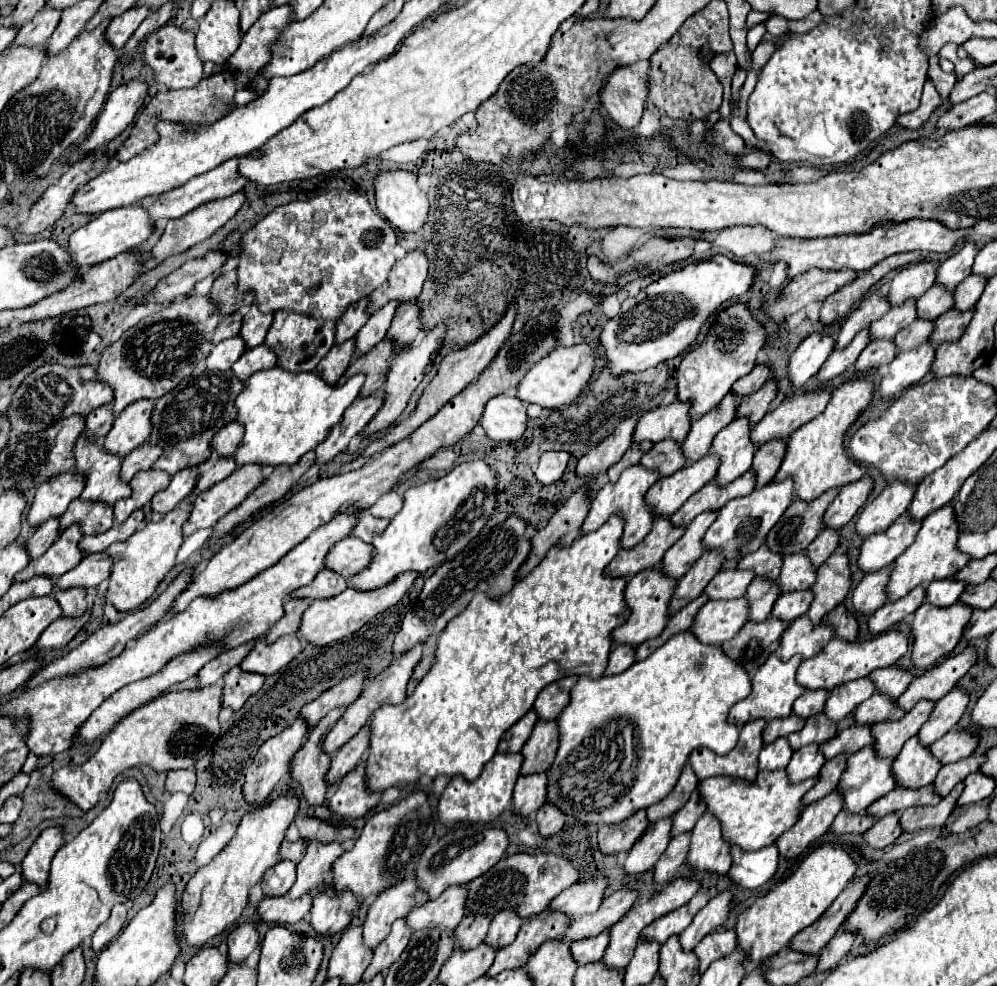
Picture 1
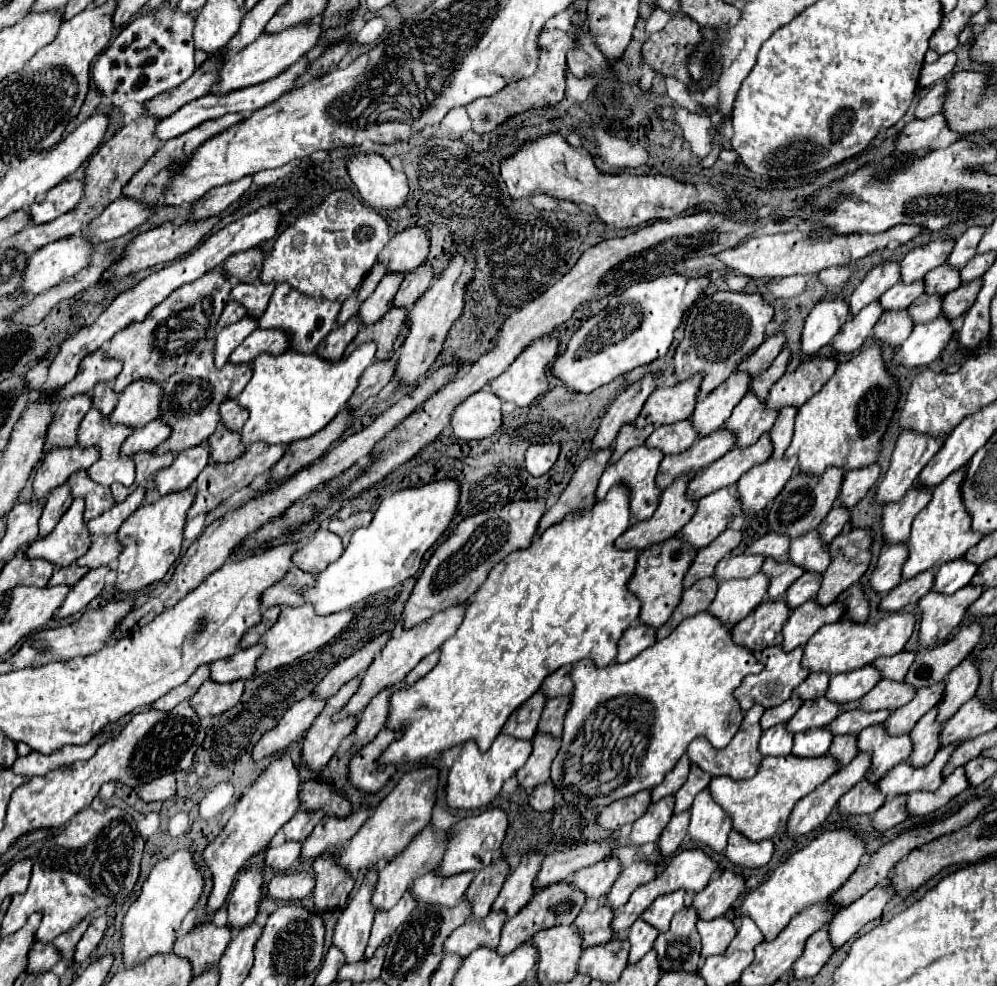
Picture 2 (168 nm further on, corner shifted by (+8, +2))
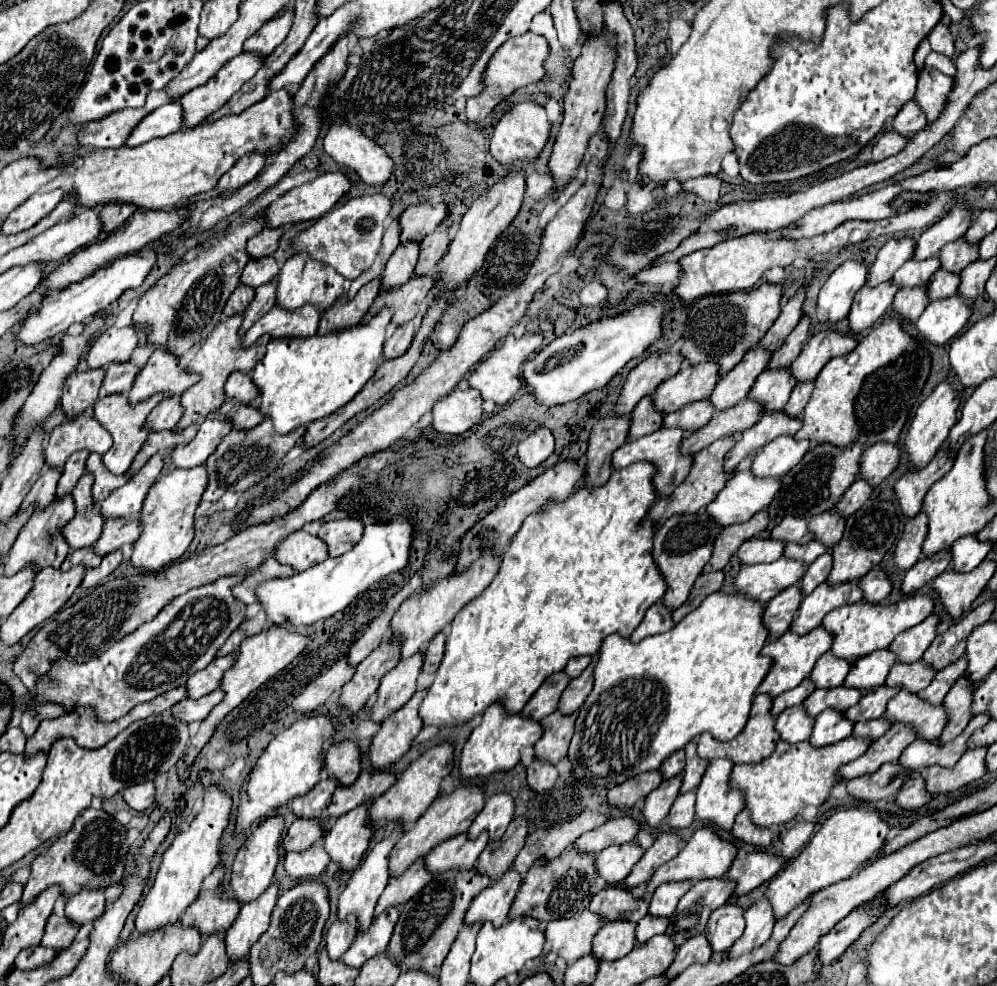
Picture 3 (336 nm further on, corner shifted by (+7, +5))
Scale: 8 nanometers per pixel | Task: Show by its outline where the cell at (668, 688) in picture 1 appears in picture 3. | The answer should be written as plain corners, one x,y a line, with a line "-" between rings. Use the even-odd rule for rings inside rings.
714,592
670,632
648,636
640,644
614,634
604,638
594,666
594,688
580,706
576,732
568,748
574,778
590,786
612,788
638,774
658,770
668,754
682,750
702,732
710,732
720,742
736,738
748,720
754,690
772,662
768,656
760,656
766,642
762,612
764,606
758,602
732,592

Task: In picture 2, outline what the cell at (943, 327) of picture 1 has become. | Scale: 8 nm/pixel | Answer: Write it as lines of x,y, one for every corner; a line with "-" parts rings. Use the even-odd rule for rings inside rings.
981,277
971,283
963,283
963,285
959,285
959,289
947,293
943,297
943,315
947,315
949,319
961,317
975,303
979,289
981,289

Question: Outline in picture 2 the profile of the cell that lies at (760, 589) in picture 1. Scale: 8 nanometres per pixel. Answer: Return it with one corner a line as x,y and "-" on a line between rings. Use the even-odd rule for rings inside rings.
767,557
765,563
763,563
763,573
771,577
771,583
769,583
769,599
775,601
779,599
781,595
785,595
787,587
799,579
805,571
799,569
799,565
791,565
789,561
785,563
777,563
773,557

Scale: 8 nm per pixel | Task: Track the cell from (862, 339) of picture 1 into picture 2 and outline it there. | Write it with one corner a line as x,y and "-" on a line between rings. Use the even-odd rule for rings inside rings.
873,301
871,305
863,307
835,335
835,339
833,339
835,351
839,351
839,353
853,353
853,351
857,351
865,343
865,339
871,335
871,329
879,321
881,313
883,313
883,307
879,305
879,301

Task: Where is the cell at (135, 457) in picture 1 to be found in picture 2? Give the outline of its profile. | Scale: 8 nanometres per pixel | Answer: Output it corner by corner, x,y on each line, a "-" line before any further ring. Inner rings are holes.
153,419
149,425
137,427
123,443
123,455
135,455
137,451
153,451
161,441
165,441
171,433
171,427
163,425
159,419

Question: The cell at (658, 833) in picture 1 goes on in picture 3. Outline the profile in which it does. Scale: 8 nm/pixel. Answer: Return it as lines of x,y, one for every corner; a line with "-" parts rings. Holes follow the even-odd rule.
682,774
670,778
668,782
662,782
656,790
652,790
652,794
648,794
646,804
642,808
642,816
650,828
656,828
668,816
668,810
678,796
680,784
682,784

